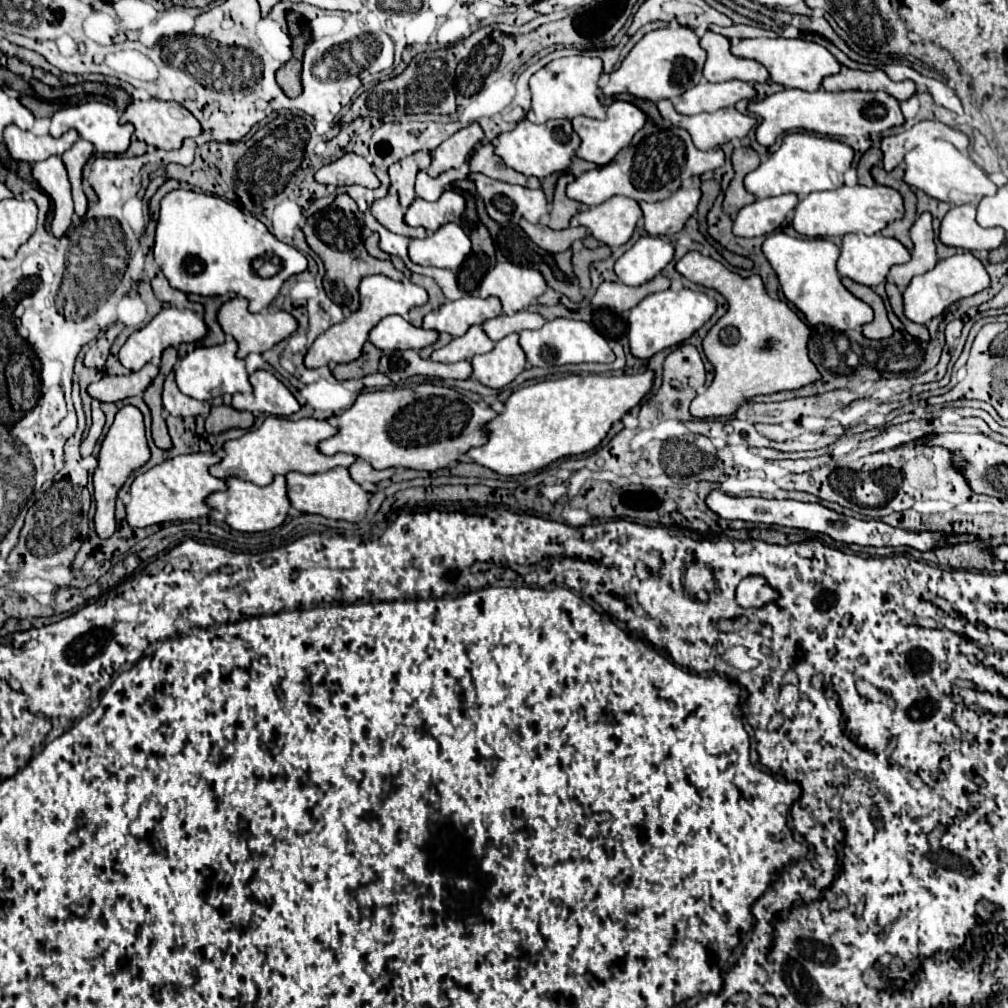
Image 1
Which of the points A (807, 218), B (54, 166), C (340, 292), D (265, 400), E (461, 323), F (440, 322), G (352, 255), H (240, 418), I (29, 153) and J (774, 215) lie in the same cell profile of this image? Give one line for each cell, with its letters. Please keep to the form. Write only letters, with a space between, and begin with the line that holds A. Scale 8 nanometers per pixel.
A
B
C G
D
E F
H
I
J

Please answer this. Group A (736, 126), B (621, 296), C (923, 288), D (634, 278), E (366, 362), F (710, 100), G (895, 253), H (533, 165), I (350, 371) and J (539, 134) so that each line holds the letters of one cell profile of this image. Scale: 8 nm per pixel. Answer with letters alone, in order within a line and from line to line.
A
B
C
D
E I
F
G
H J

